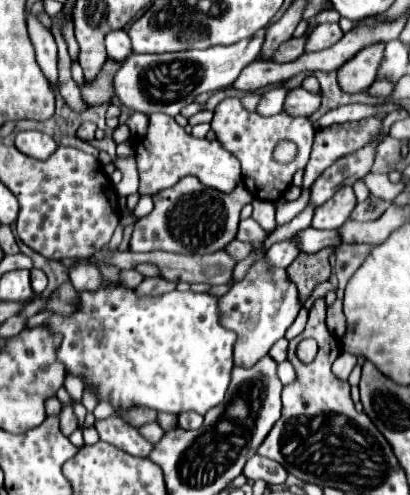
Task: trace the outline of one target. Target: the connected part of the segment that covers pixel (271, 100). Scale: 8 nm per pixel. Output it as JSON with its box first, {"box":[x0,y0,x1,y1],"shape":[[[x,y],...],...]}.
{"box":[257,86,289,116],"shape":[[[285,86],[269,88],[269,92],[263,94],[263,98],[261,98],[259,106],[257,106],[257,112],[263,114],[263,116],[279,114],[283,110],[283,104],[285,104],[287,94],[289,94],[289,88],[285,88]]]}

